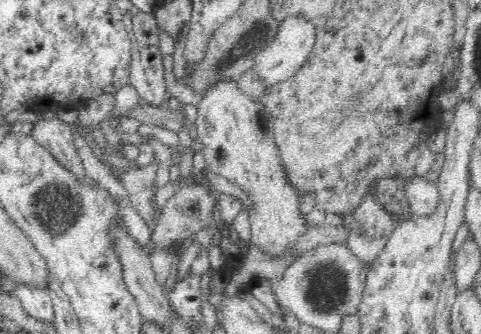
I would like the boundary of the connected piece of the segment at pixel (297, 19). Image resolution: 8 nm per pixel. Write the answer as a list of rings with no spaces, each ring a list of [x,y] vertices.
[[[288,16],[279,23],[275,37],[257,53],[253,69],[263,81],[265,87],[271,87],[279,81],[285,81],[299,72],[299,69],[306,63],[307,56],[315,42],[315,21],[307,20],[301,16]]]

